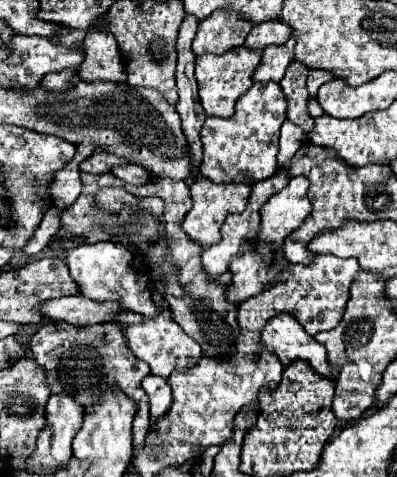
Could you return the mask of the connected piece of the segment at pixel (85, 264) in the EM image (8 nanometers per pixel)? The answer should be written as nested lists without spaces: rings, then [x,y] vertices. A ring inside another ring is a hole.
[[[97,242],[93,246],[85,244],[67,252],[67,264],[83,296],[93,298],[97,302],[113,300],[127,310],[147,314],[147,316],[155,316],[163,312],[155,302],[151,302],[151,290],[147,290],[149,274],[143,268],[143,264],[133,256],[131,250],[117,246],[113,242]]]

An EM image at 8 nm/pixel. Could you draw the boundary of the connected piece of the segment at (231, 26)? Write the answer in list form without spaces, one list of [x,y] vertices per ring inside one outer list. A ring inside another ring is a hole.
[[[217,10],[211,18],[199,22],[197,36],[193,40],[193,52],[199,54],[225,54],[245,42],[251,32],[251,22],[239,18],[235,10]]]

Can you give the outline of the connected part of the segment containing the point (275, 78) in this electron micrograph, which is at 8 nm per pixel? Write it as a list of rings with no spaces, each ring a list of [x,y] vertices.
[[[295,38],[283,46],[267,46],[261,58],[259,68],[253,74],[255,82],[281,82],[288,65],[295,58]]]

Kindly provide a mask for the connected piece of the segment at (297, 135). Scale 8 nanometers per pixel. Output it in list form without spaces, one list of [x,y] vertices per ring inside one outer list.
[[[289,120],[283,122],[283,126],[281,126],[281,148],[279,148],[279,156],[277,156],[279,166],[285,166],[295,156],[295,152],[301,148],[305,138],[307,138],[305,132],[297,124],[293,124]]]

